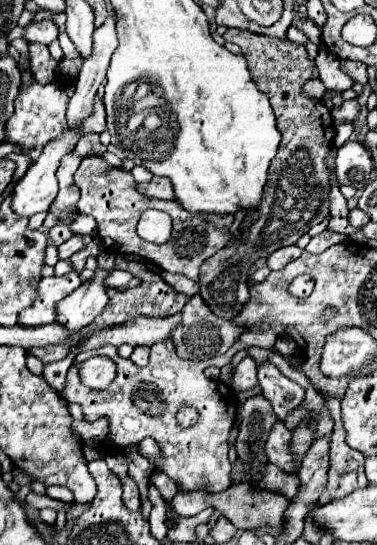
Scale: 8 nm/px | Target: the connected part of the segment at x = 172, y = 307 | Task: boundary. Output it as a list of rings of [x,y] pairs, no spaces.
[[[117,255],[117,263],[119,263],[119,269],[127,269],[131,271],[135,277],[141,279],[141,285],[133,287],[133,289],[123,289],[123,291],[117,291],[117,289],[107,289],[107,295],[109,295],[109,303],[105,305],[103,313],[99,317],[95,317],[95,321],[91,321],[87,327],[83,327],[79,333],[75,333],[65,345],[47,345],[47,347],[33,347],[29,353],[35,355],[37,359],[41,359],[43,363],[55,363],[55,361],[61,361],[67,357],[67,353],[71,351],[73,345],[79,345],[81,339],[89,337],[91,333],[99,331],[99,329],[105,329],[105,327],[115,327],[115,325],[123,325],[127,323],[131,317],[171,317],[175,313],[179,313],[183,309],[183,305],[189,301],[185,295],[179,295],[175,289],[171,289],[163,279],[161,275],[153,273],[153,271],[147,271],[147,263],[141,259],[141,257],[135,257],[135,255]]]

